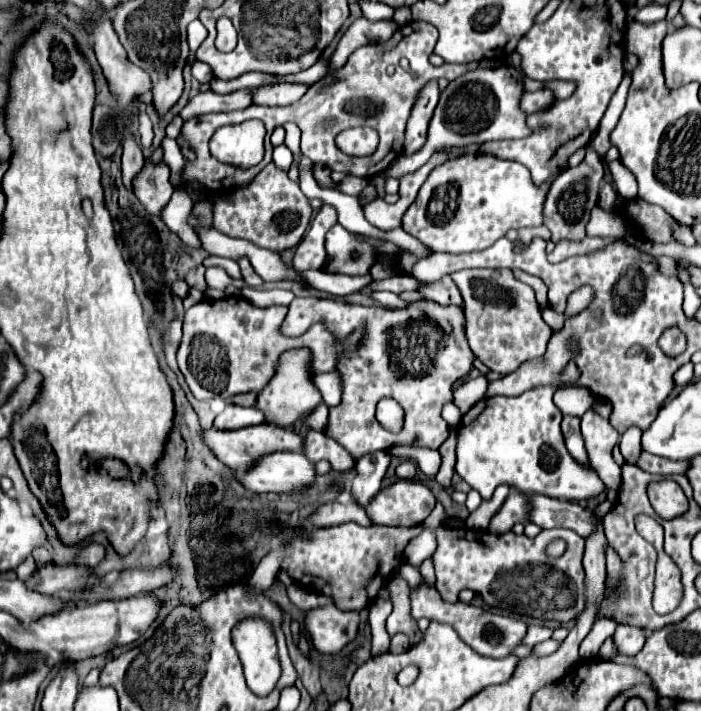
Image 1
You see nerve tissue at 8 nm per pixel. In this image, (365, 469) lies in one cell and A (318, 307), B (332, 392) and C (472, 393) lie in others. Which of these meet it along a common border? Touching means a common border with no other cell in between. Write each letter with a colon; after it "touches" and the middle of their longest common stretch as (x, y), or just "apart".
A: touches (370, 451)
B: apart
C: apart

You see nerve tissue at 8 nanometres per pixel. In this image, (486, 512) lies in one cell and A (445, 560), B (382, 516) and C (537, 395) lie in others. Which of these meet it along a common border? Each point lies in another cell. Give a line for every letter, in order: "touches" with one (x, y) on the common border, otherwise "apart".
A: touches (473, 528)
B: apart
C: touches (494, 490)

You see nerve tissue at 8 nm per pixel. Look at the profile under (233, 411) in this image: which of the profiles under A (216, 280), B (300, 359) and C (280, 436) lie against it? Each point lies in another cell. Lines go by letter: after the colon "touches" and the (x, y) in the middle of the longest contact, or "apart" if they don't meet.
A: apart
B: touches (262, 413)
C: touches (238, 428)

